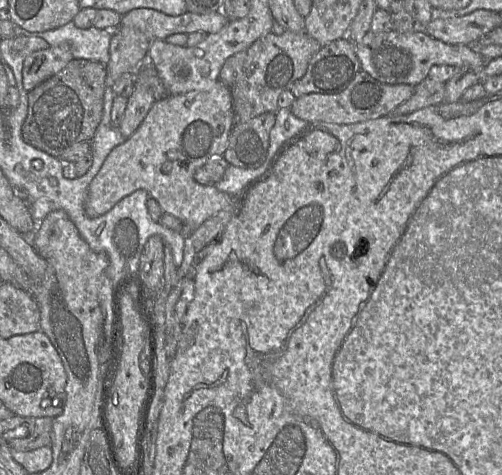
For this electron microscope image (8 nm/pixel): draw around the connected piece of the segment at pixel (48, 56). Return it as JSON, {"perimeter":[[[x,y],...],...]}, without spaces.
{"perimeter":[[[68,43],[29,54],[24,60],[22,70],[24,89],[31,91],[62,70],[71,60],[73,56]]]}

